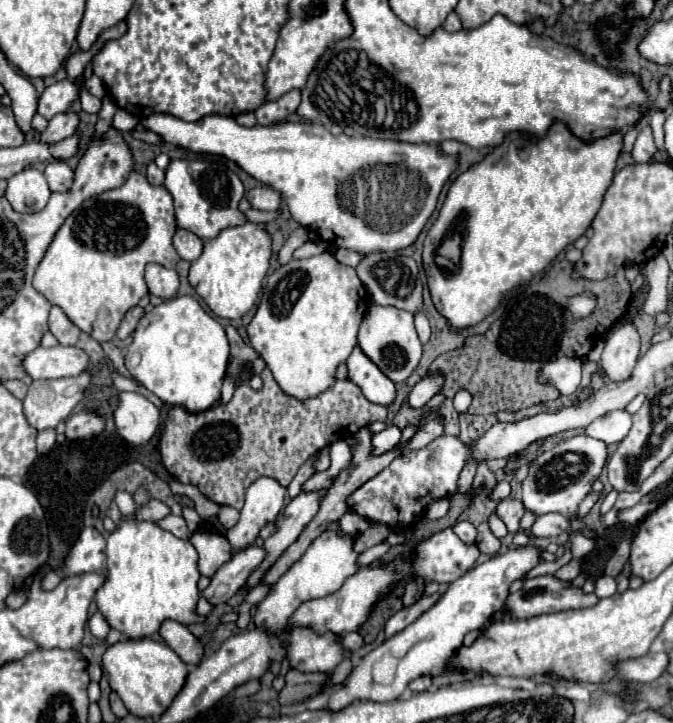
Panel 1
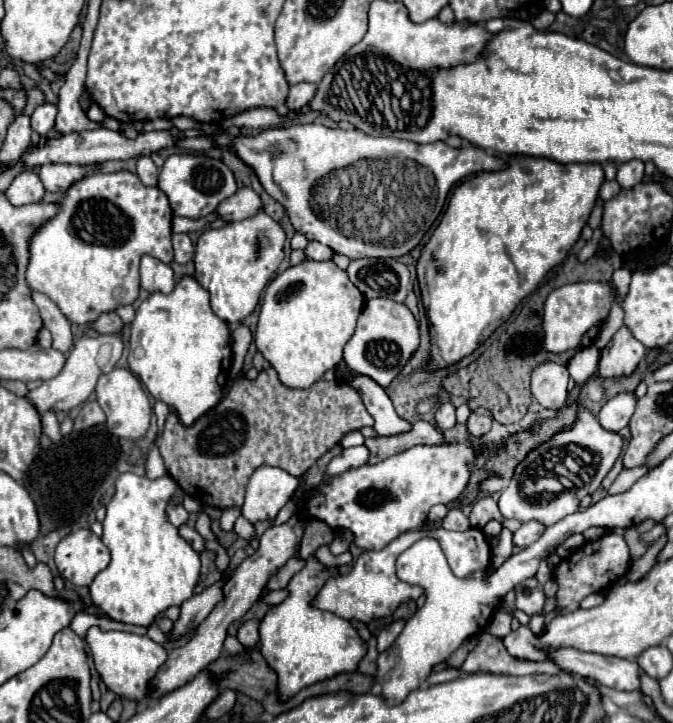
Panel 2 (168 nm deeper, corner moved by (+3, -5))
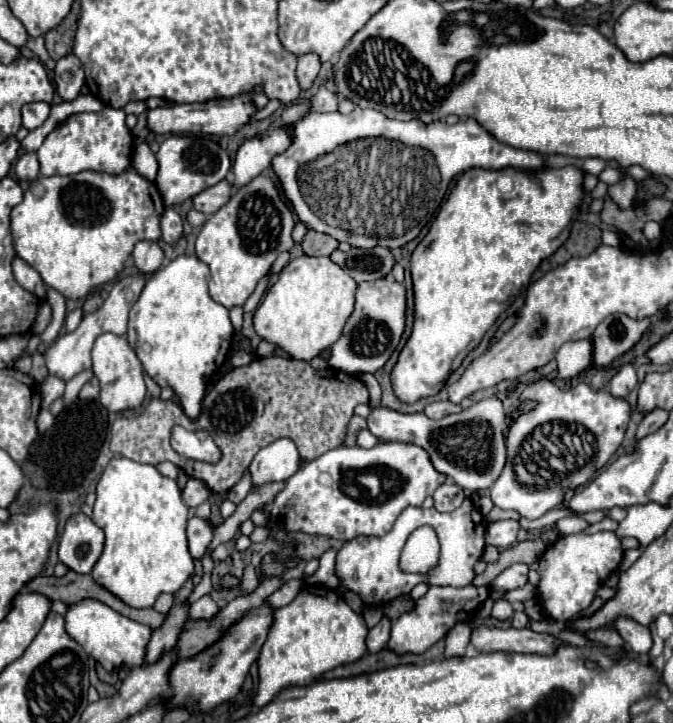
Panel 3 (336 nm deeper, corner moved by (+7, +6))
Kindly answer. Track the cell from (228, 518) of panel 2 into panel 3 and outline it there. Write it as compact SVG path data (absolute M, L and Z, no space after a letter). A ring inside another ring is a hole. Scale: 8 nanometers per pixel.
M247 471L247 473L243 475L243 479L227 493L227 499L237 505L237 503L241 503L241 501L247 497L249 491L251 491L251 479L249 479L249 471Z

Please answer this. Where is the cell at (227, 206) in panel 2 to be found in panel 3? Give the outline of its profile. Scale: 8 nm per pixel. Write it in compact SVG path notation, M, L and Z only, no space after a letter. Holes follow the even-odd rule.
M223 179L217 185L213 185L213 187L205 189L203 193L195 195L193 197L193 207L197 211L205 213L207 217L211 217L213 213L217 213L217 209L221 209L229 201L231 193L233 193L233 185L229 185L229 181Z

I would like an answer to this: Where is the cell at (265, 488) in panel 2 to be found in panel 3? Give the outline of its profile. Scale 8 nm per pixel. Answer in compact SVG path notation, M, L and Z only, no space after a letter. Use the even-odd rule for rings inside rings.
M277 439L271 445L263 447L249 465L253 487L285 481L297 469L299 469L299 453L291 439Z

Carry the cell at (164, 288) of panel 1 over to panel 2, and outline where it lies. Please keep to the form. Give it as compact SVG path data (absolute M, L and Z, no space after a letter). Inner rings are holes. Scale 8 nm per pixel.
M153 256L141 258L139 272L141 272L141 288L145 288L147 292L171 292L175 288L171 266Z

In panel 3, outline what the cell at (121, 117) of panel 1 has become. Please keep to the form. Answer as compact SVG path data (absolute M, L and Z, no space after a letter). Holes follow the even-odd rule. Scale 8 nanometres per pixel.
M65 55L57 61L55 67L55 85L57 93L63 101L75 101L79 97L79 91L83 87L83 65L77 55Z

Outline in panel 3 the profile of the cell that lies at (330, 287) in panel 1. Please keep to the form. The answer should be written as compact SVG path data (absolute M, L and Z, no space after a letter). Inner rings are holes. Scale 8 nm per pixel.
M329 257L291 259L273 285L265 291L253 313L257 335L299 361L311 361L329 349L341 337L345 321L353 313L357 283Z

